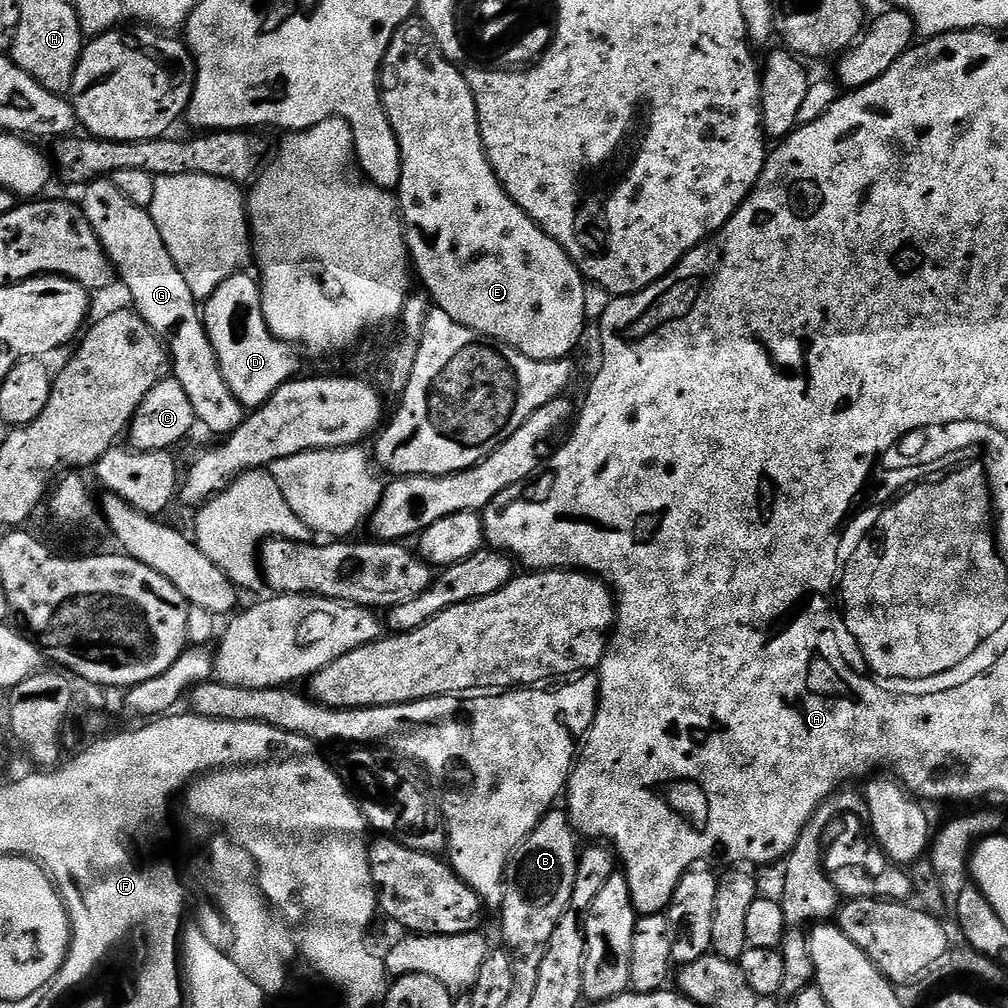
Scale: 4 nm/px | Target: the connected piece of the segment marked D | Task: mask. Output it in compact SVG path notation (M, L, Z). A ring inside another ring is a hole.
M241 271L220 285L211 297L203 301L202 315L204 329L208 331L208 337L214 346L214 354L218 354L218 366L222 370L222 378L226 378L226 386L234 390L234 398L238 398L245 410L257 410L264 407L283 384L297 379L301 353L293 345L276 339L268 328L262 314L262 294L257 277L248 275L247 271Z

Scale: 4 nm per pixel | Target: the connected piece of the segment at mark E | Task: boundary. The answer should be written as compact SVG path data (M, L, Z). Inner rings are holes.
M405 26L397 32L392 40L388 52L384 55L384 67L380 69L380 91L384 101L384 109L390 118L390 126L398 138L398 146L402 154L402 182L398 189L398 199L402 219L409 229L412 228L420 236L414 234L408 236L408 251L411 263L414 265L415 275L422 283L428 287L428 292L432 295L432 304L435 307L446 310L454 322L466 326L471 332L475 332L481 338L487 338L506 348L513 348L521 352L526 358L531 360L563 360L571 357L572 351L576 348L576 343L584 336L584 324L588 320L586 314L586 298L584 289L586 281L576 269L576 263L566 254L566 250L554 238L550 238L540 229L540 225L534 223L529 216L520 209L519 206L506 194L506 190L500 185L500 180L494 174L490 166L487 154L484 153L484 143L480 133L480 123L478 122L478 110L474 106L474 94L468 85L467 75L457 65L444 57L440 52L440 47L432 39L427 28L423 26Z

